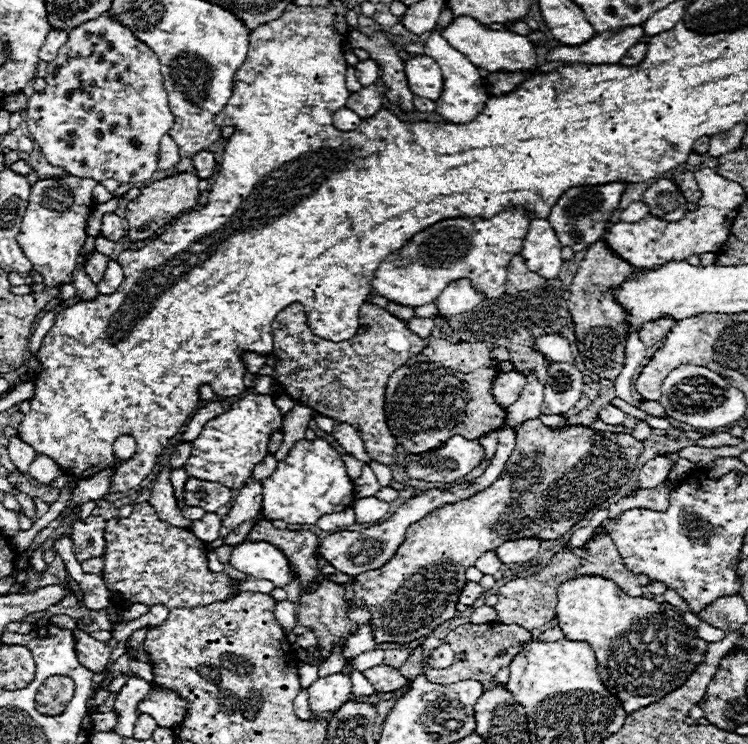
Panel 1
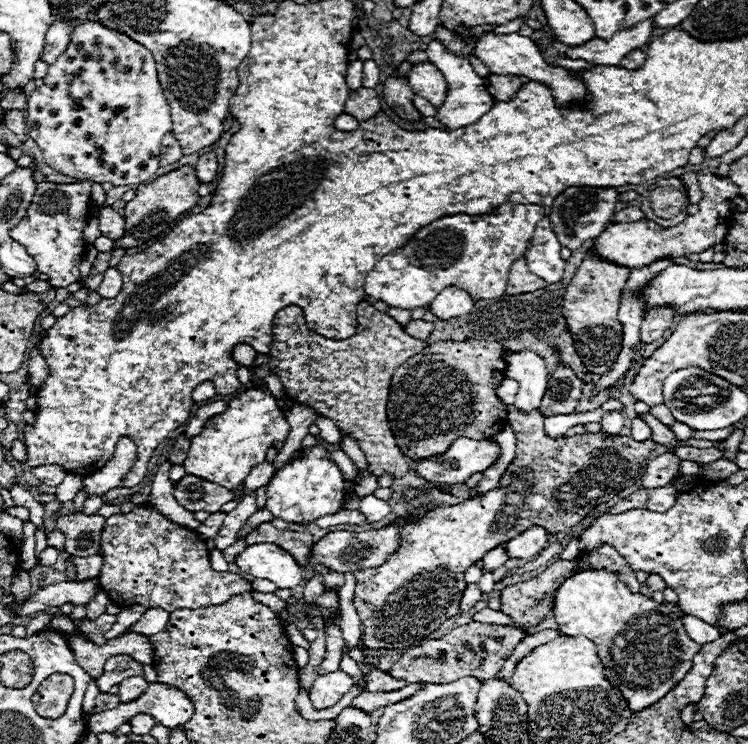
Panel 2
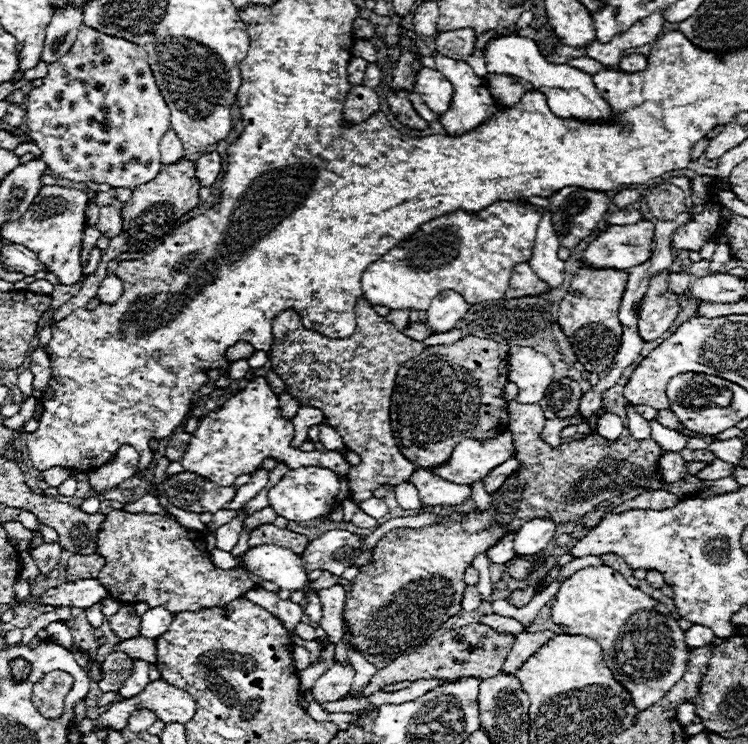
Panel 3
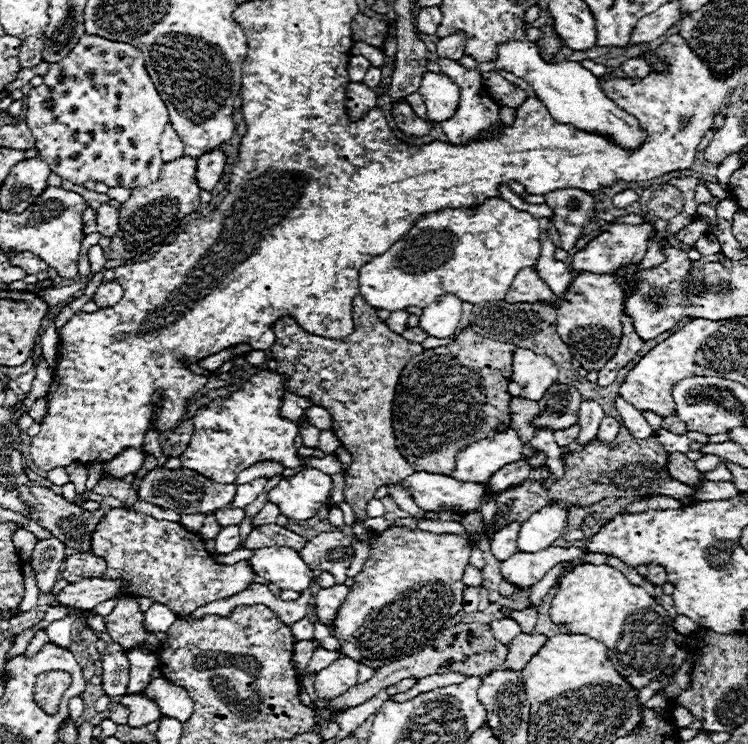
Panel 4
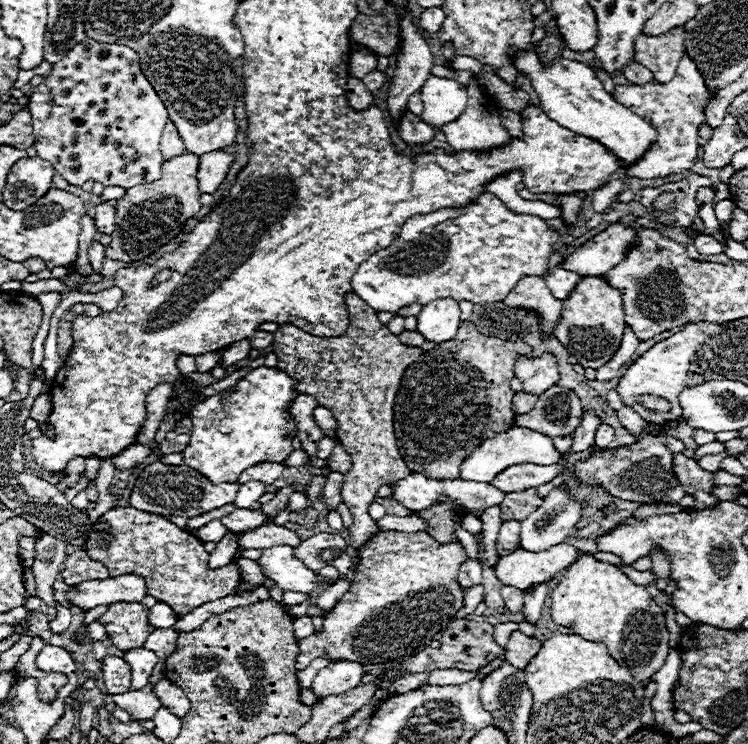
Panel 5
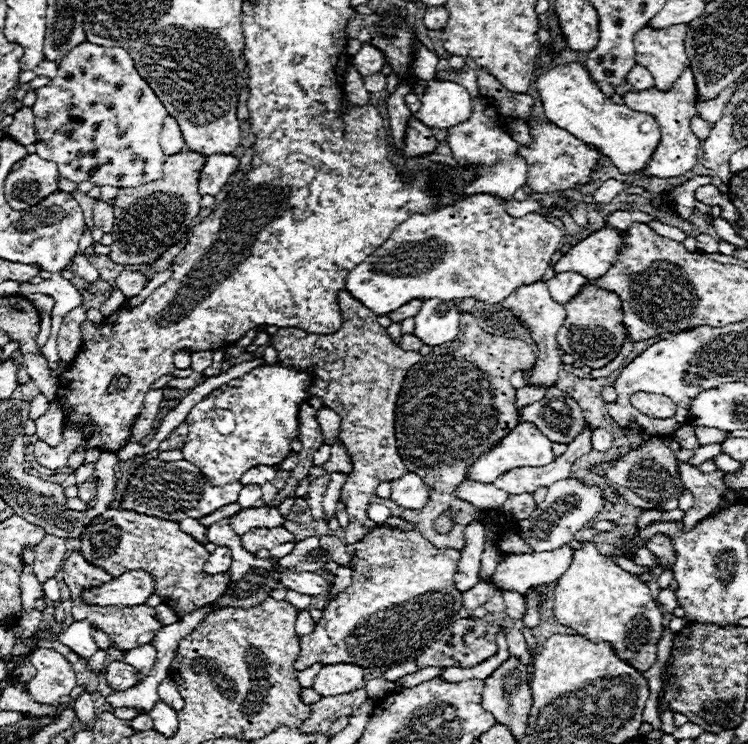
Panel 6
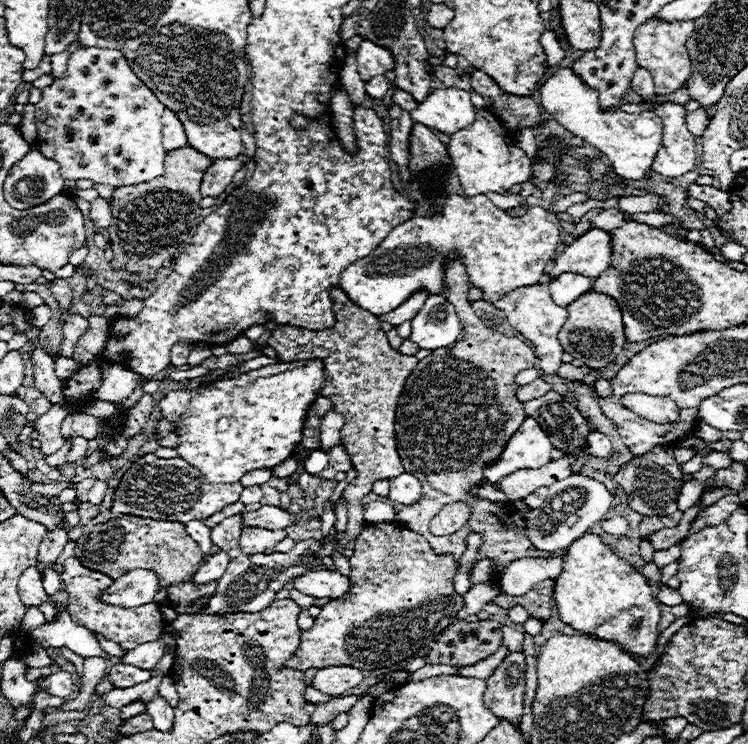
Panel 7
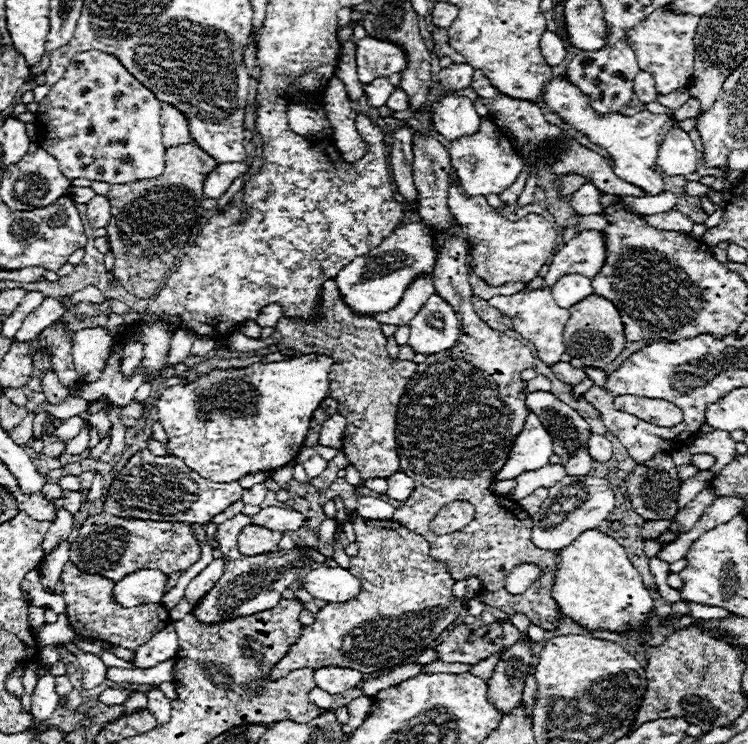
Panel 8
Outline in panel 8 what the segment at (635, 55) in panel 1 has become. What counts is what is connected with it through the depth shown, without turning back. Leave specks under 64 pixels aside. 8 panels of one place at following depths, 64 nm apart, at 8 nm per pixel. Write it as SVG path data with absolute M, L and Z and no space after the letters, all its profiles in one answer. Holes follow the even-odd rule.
M640 70L634 78L634 94L638 96L640 102L648 104L648 102L654 102L658 98L658 92L656 92L656 86L652 82L652 74L650 72L644 72Z

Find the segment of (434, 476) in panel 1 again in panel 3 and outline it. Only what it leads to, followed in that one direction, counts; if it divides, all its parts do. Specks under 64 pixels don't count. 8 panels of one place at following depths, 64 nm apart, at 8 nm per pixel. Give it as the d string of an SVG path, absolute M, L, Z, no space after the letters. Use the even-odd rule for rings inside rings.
M510 432L490 440L464 438L456 444L446 464L428 468L428 472L454 484L472 484L474 480L482 480L492 468L500 466L512 454L514 444Z

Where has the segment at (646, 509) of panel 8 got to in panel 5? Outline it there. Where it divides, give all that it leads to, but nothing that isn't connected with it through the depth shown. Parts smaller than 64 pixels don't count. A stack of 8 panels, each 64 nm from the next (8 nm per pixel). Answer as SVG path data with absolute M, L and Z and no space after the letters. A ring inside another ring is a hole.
M644 436L634 444L620 446L614 450L592 450L586 460L576 460L570 470L580 484L594 484L604 488L608 494L622 500L650 504L650 502L670 502L678 504L686 496L684 486L672 472L672 452L658 440L658 436Z

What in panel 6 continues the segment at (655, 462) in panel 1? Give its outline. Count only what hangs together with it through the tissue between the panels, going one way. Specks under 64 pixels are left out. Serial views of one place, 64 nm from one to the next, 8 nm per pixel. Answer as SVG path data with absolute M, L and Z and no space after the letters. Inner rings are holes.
M678 462L678 472L684 488L690 490L694 496L694 508L686 510L684 514L684 530L688 530L688 526L694 526L698 518L708 516L714 508L718 508L718 504L722 502L722 494L728 486L722 484L722 470L704 474L690 462Z

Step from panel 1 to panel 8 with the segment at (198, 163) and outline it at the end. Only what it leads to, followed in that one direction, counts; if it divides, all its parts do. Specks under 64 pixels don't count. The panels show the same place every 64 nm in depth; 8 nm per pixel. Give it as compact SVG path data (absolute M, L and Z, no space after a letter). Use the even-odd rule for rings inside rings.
M220 162L216 170L212 170L204 180L204 196L220 198L228 190L228 186L234 182L234 178L244 174L246 170L248 170L246 162Z

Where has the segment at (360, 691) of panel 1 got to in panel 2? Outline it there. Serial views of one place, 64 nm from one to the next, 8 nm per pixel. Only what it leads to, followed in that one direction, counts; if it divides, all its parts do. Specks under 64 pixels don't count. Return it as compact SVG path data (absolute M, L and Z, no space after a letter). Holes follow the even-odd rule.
M344 654L342 662L340 662L340 668L342 668L346 674L350 674L350 676L354 678L354 682L360 682L362 690L366 690L366 680L364 680L364 674L362 674L360 666L358 666L358 664L356 664L350 656L346 656L346 654Z

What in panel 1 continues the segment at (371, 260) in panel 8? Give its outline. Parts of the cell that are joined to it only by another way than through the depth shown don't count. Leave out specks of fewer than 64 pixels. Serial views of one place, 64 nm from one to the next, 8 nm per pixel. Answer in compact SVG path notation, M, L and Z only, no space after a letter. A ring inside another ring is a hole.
M510 208L490 220L448 218L438 222L428 230L416 234L404 248L390 254L380 264L380 270L372 280L372 288L376 294L382 294L390 302L418 308L434 302L450 282L468 278L478 290L484 290L488 298L500 298L504 294L508 262L512 256L520 254L528 224L530 218L522 208Z

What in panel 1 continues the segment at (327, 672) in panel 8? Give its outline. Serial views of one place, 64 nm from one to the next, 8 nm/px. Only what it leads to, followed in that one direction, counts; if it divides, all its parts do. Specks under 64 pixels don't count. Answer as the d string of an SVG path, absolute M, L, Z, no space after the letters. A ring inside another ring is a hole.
M332 674L326 678L318 678L310 688L308 688L308 706L316 714L316 720L330 720L330 716L352 696L352 682L344 674Z

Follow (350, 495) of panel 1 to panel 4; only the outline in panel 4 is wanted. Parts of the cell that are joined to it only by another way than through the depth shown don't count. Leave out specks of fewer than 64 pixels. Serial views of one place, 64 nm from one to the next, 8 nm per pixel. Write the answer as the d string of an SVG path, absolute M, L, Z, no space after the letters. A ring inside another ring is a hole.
M304 468L292 478L282 480L278 486L274 486L268 492L268 502L280 506L280 514L294 518L294 520L308 520L320 512L322 506L328 504L328 496L332 490L332 478L316 468Z

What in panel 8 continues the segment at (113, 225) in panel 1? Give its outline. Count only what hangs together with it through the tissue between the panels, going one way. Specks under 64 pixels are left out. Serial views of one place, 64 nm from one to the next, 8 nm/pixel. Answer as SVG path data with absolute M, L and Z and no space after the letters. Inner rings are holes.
M94 196L90 202L88 202L88 214L86 214L90 226L96 230L96 228L106 228L112 214L110 214L110 204L108 204L108 198L106 196Z

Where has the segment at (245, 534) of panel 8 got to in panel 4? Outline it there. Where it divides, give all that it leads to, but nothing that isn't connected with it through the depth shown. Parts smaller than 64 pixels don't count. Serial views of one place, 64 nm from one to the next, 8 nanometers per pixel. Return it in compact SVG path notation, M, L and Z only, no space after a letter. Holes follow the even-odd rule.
M268 524L268 526L256 526L252 528L250 536L246 538L244 542L250 550L258 550L258 548L264 548L264 546L288 546L292 550L302 550L304 544L306 544L306 538L282 528L282 526L276 526L276 524Z

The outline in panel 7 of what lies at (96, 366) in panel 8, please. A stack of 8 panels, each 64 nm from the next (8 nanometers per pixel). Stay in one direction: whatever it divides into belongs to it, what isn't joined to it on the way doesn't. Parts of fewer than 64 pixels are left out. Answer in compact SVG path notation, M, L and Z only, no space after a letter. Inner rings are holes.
M92 314L88 318L90 326L86 330L86 334L78 340L76 344L76 352L74 352L74 360L78 366L82 366L84 362L90 362L104 346L104 342L108 340L108 320L104 316L96 316Z

